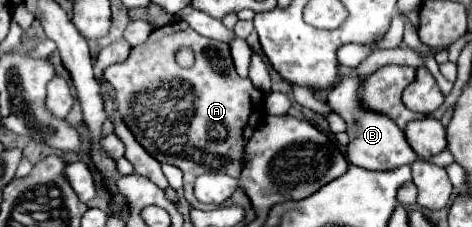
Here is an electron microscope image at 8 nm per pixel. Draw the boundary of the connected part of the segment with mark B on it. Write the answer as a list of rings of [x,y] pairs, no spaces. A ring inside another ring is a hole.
[[[345,75],[329,91],[329,97],[327,97],[335,113],[347,121],[347,135],[351,139],[347,147],[349,163],[367,171],[391,171],[401,165],[411,165],[417,159],[417,153],[407,143],[405,133],[389,117],[361,109],[357,101],[357,87],[359,87],[359,81],[355,79],[355,75]]]

